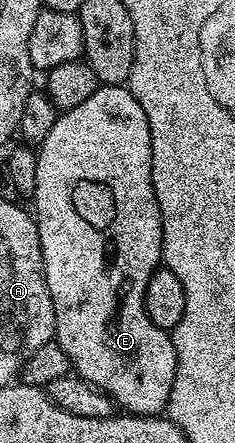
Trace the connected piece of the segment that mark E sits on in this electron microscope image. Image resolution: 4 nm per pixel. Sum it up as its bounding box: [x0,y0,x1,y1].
[34,85,176,416]

